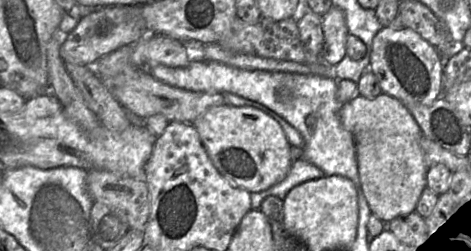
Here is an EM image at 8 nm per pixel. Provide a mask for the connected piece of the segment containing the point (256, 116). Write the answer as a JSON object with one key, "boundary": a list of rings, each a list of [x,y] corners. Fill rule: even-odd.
{"boundary":[[[221,105],[200,115],[193,125],[217,171],[245,190],[260,192],[282,181],[292,165],[291,144],[281,126],[250,106]]]}

